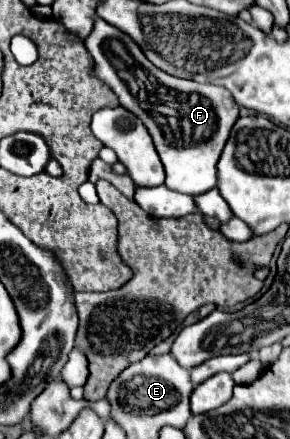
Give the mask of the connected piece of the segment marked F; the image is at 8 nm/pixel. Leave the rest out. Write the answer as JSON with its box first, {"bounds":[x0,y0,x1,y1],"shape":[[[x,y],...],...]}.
{"bounds":[84,18,240,196],"shape":[[[96,18],[94,32],[84,46],[96,62],[96,76],[114,90],[120,106],[146,124],[154,148],[166,168],[166,186],[192,196],[212,190],[216,186],[216,162],[240,110],[232,94],[220,86],[182,80],[162,72],[146,60],[130,36],[102,18]]]}

